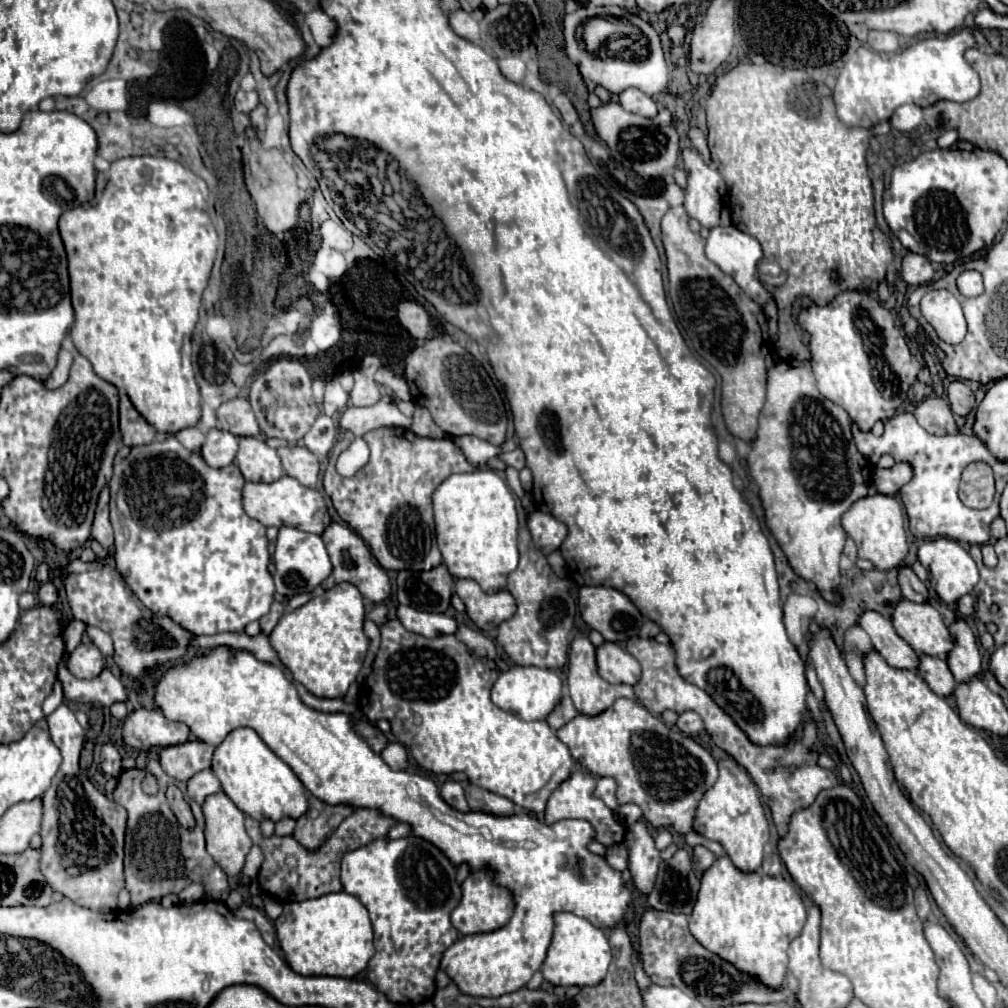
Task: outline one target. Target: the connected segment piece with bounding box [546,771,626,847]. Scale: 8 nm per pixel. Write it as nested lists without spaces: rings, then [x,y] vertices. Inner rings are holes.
[[[574,771],[572,777],[568,781],[564,781],[554,793],[552,797],[548,799],[548,805],[546,805],[546,823],[552,825],[560,819],[586,819],[594,825],[596,829],[596,841],[600,841],[602,845],[610,847],[610,845],[616,845],[616,843],[622,843],[624,835],[626,835],[626,827],[624,823],[616,817],[616,813],[612,809],[608,809],[604,805],[602,799],[594,797],[594,789],[596,789],[596,777],[590,775],[590,773],[582,773],[582,771]]]

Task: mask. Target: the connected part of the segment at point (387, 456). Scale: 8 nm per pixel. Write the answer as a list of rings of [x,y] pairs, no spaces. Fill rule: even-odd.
[[[378,427],[364,435],[364,441],[370,447],[370,461],[364,469],[358,471],[354,477],[340,477],[334,469],[338,455],[354,441],[354,433],[346,431],[344,437],[334,445],[328,459],[328,469],[324,473],[324,489],[330,495],[334,509],[338,515],[370,545],[370,551],[378,559],[378,563],[388,571],[402,571],[414,569],[420,571],[424,557],[430,553],[432,533],[434,533],[434,519],[432,519],[432,491],[452,473],[466,473],[474,471],[474,465],[464,457],[460,447],[450,439],[424,439],[416,437],[410,429],[400,427]]]

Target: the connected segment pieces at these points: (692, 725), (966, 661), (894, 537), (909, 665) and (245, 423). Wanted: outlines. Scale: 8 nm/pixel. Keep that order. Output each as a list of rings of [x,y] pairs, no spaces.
[[[686,711],[686,713],[682,713],[682,715],[678,717],[676,727],[678,727],[682,733],[686,733],[686,735],[696,737],[696,735],[704,729],[704,721],[702,721],[702,717],[700,717],[696,711]]]
[[[954,621],[950,625],[954,649],[948,653],[948,667],[958,683],[972,681],[982,673],[982,657],[976,645],[976,637],[966,621]]]
[[[872,495],[856,501],[842,519],[844,531],[856,541],[858,557],[868,559],[878,571],[898,569],[908,555],[908,539],[904,529],[904,515],[898,501],[890,495]]]
[[[866,611],[860,617],[860,627],[870,635],[874,649],[894,669],[918,669],[920,655],[894,631],[892,621],[880,613]]]
[[[236,397],[236,399],[220,405],[218,421],[220,421],[222,429],[226,429],[238,437],[242,437],[242,435],[258,437],[260,435],[254,411],[244,397]]]

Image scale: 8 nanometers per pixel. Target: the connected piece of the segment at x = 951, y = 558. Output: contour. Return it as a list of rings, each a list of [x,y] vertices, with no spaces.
[[[938,537],[938,539],[930,539],[924,541],[918,549],[918,561],[928,569],[930,573],[930,583],[934,587],[934,591],[940,595],[940,599],[948,605],[954,605],[962,595],[970,593],[974,589],[974,585],[978,583],[978,567],[974,563],[974,559],[970,557],[970,553],[954,539],[948,537]]]

